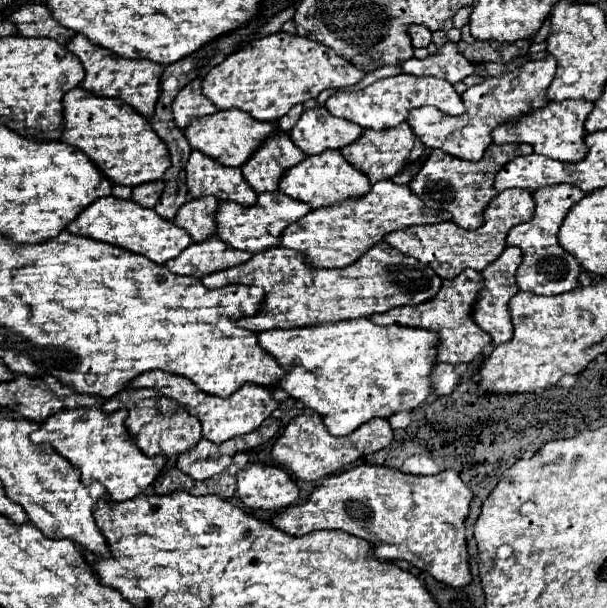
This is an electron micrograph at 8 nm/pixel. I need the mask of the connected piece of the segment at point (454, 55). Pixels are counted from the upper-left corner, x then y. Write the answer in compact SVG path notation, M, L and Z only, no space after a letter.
M447 42L445 46L441 46L435 54L427 56L425 60L417 60L411 58L407 62L397 64L403 72L409 74L417 74L417 76L435 76L435 78L443 78L451 84L463 80L465 76L473 74L473 64L467 62L457 46L453 42Z

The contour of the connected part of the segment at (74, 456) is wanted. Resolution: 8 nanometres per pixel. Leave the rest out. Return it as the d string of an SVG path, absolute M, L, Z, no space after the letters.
M127 408L115 410L111 414L103 410L63 410L47 418L29 440L33 444L51 444L59 454L63 454L73 466L81 470L81 482L91 486L99 482L107 488L113 502L125 502L139 496L159 474L165 464L165 456L149 458L145 456L129 438L125 428Z

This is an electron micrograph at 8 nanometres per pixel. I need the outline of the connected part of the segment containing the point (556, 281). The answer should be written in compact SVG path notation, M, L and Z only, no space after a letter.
M555 184L555 186L545 186L533 192L535 200L535 214L531 220L517 224L509 230L507 234L507 244L517 246L523 250L523 262L517 268L515 280L517 288L523 292L533 292L533 294L563 294L569 292L577 286L577 276L581 272L581 266L577 260L565 252L559 242L557 242L557 232L559 226L569 212L569 208L583 198L583 192L577 186L571 184Z

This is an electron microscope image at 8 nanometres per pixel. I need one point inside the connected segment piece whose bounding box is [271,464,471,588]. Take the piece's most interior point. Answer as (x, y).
(421, 519)

